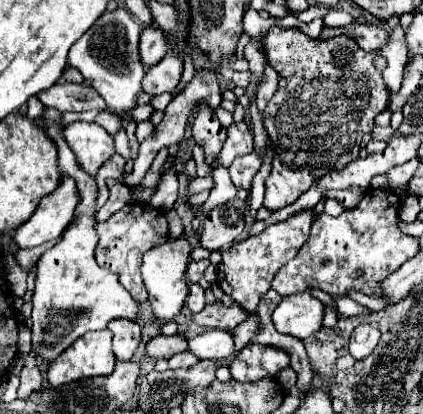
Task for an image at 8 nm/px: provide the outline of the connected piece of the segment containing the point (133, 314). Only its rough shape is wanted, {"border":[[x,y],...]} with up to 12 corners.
{"border":[[46,107],[72,223],[36,263],[32,347],[54,361],[86,331],[140,307],[94,261],[98,183]]}

